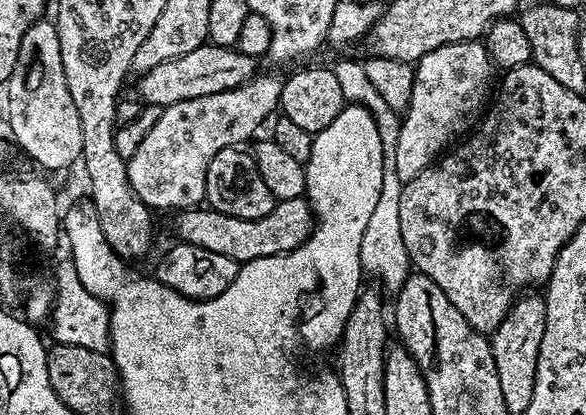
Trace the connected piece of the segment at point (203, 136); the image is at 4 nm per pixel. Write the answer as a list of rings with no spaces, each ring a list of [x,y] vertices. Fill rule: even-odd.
[[[257,73],[229,91],[178,101],[178,105],[163,108],[154,129],[146,133],[134,157],[126,160],[134,193],[150,209],[201,206],[206,199],[204,190],[210,161],[214,161],[222,149],[247,144],[244,142],[263,125],[264,118],[279,108],[283,88],[281,76]]]

